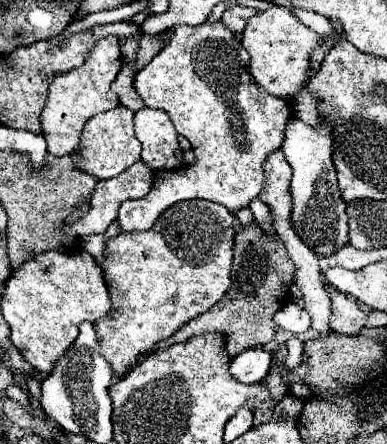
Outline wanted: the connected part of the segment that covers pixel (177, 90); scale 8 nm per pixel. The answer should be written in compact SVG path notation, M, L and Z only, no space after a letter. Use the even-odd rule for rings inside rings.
M221 20L203 22L201 26L177 24L173 34L171 30L159 36L145 34L139 46L135 66L125 62L111 90L133 112L145 106L167 112L177 134L191 142L197 162L179 170L157 170L155 186L147 196L121 204L117 214L119 230L147 230L169 206L193 198L223 204L231 212L249 206L265 184L263 162L269 152L283 144L285 124L291 118L289 102L271 96L251 78L247 50L241 46L239 36L229 32ZM167 40L169 44L165 46Z

